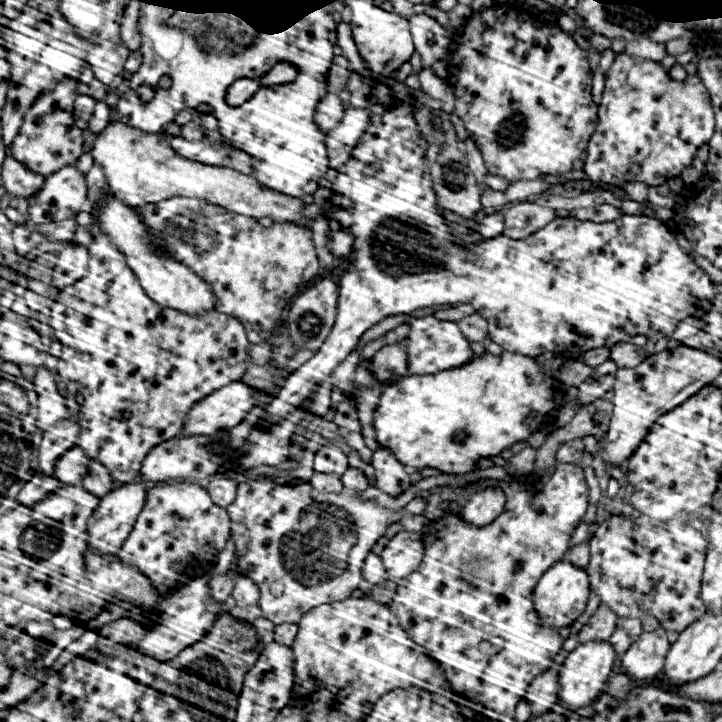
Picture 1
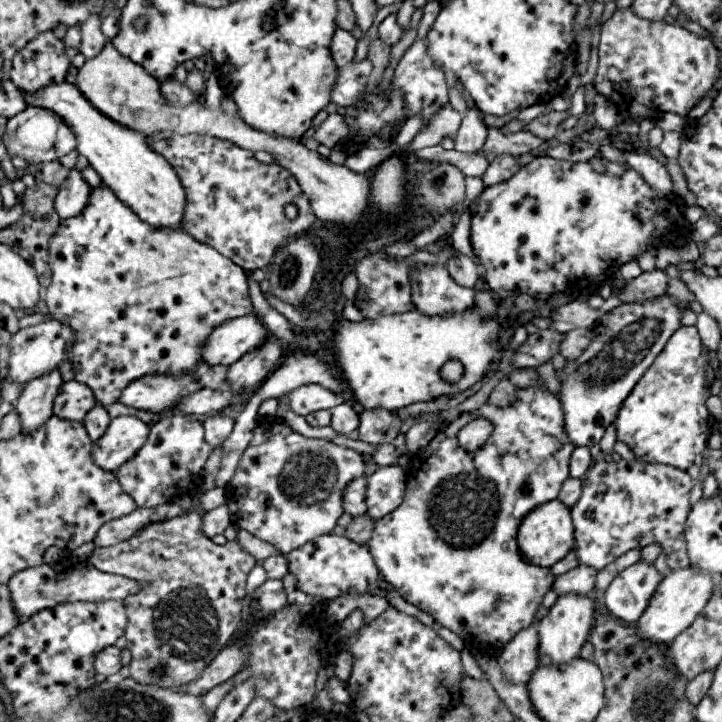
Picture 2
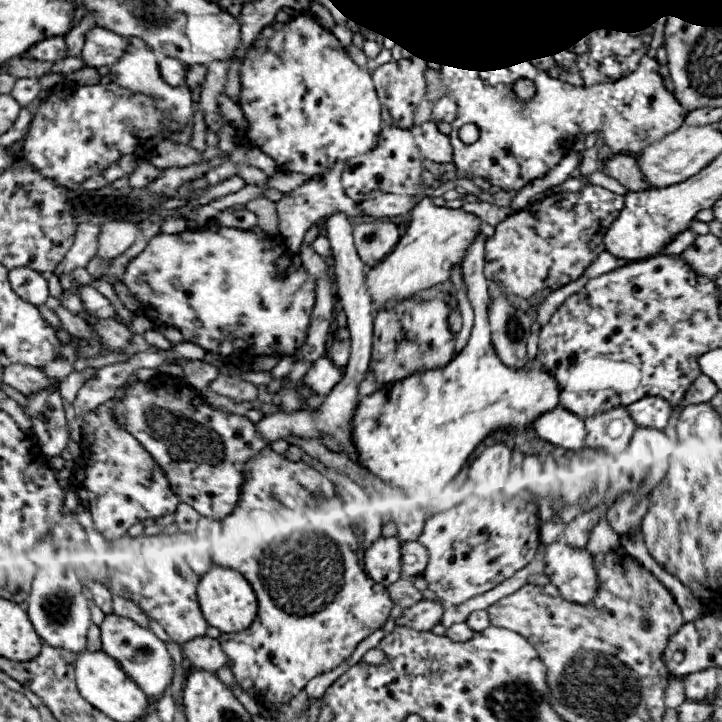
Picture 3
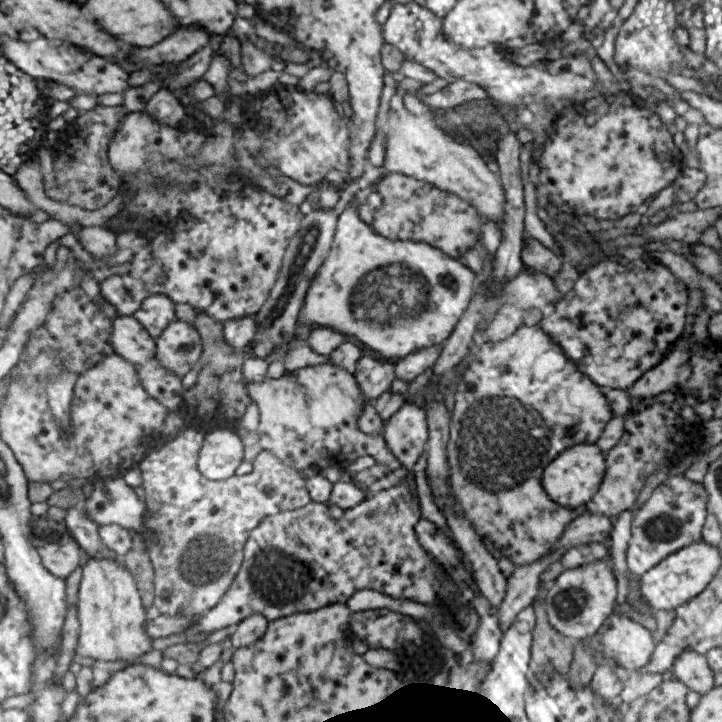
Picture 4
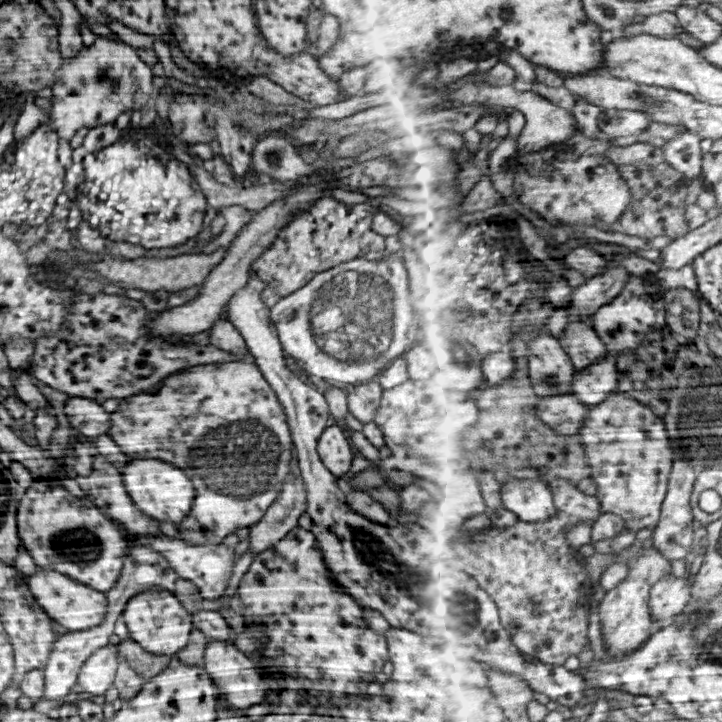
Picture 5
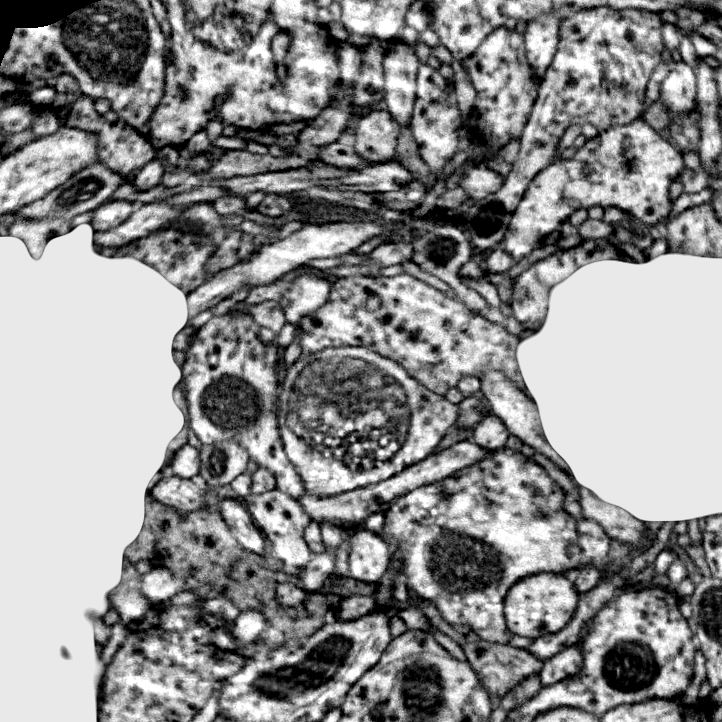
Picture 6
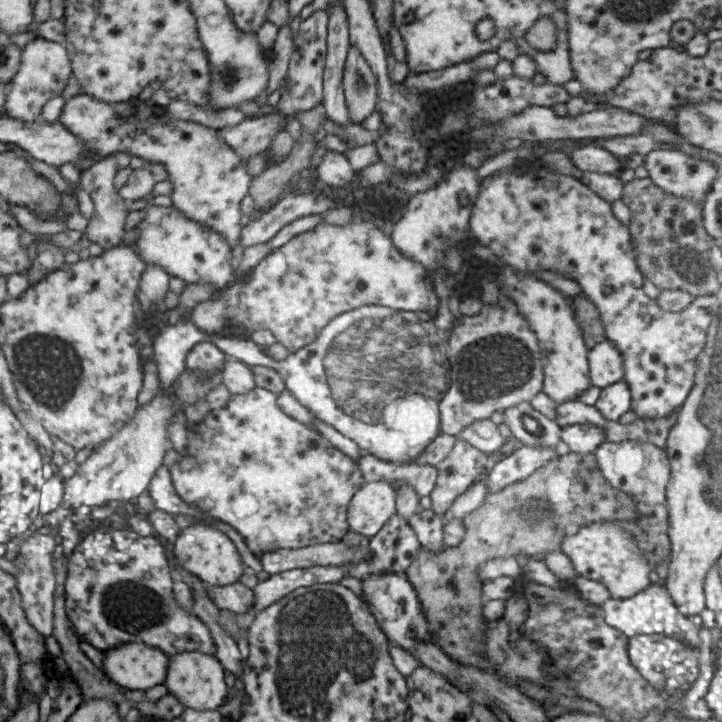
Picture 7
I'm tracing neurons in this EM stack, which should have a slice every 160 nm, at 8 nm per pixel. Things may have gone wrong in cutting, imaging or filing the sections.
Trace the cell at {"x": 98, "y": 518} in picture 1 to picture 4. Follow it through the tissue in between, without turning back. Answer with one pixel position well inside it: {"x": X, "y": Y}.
{"x": 178, "y": 347}

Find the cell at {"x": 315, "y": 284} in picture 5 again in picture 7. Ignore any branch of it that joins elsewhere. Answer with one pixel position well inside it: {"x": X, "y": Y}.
{"x": 376, "y": 375}

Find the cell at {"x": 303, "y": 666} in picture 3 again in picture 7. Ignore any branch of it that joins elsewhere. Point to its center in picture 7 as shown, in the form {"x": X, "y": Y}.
{"x": 278, "y": 482}

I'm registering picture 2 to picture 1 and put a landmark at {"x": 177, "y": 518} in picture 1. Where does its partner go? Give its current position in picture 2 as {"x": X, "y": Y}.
{"x": 165, "y": 451}

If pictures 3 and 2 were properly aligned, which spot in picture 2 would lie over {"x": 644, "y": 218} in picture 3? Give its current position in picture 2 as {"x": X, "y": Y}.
{"x": 144, "y": 159}

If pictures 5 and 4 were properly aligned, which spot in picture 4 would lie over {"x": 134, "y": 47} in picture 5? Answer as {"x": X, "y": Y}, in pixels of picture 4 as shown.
{"x": 624, "y": 21}

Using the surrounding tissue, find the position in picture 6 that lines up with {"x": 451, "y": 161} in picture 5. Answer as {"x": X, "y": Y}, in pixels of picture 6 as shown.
{"x": 248, "y": 237}

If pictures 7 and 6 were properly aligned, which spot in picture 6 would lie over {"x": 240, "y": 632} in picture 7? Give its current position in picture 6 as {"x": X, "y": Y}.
{"x": 496, "y": 686}

